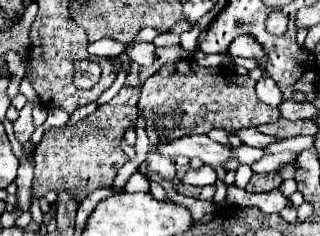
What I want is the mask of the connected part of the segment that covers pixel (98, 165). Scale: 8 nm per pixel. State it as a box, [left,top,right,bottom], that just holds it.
[33,45,194,201]

